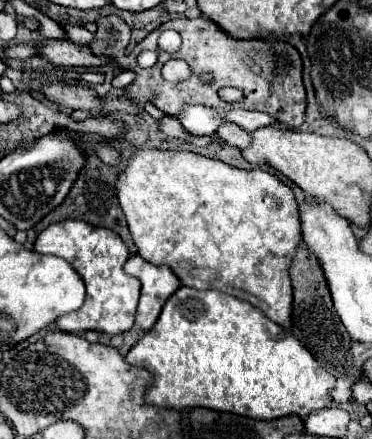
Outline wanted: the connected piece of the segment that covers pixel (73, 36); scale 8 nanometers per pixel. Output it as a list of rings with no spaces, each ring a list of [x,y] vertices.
[[[64,27],[64,29],[66,29],[66,35],[68,35],[68,39],[72,43],[88,45],[88,43],[94,41],[94,35],[88,29],[84,29],[84,27]]]

